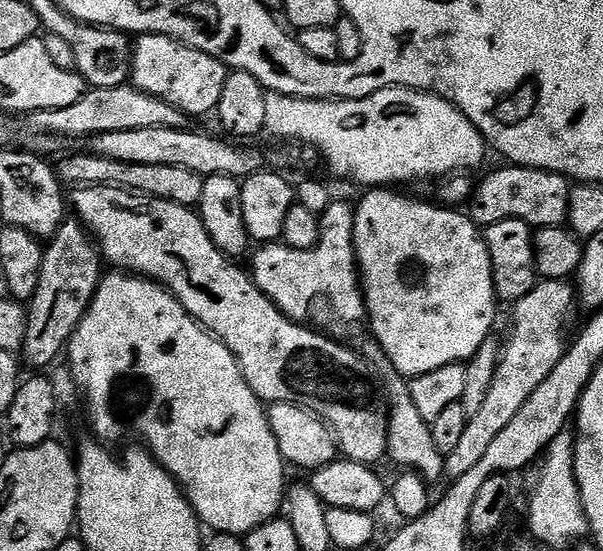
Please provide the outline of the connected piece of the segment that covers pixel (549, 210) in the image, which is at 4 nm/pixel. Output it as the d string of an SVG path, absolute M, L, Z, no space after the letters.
M504 166L498 172L485 176L474 187L473 195L467 204L467 212L474 224L488 226L504 220L522 220L527 222L530 228L559 228L569 219L569 190L570 181L564 176L539 170L538 168L519 168L516 166Z

